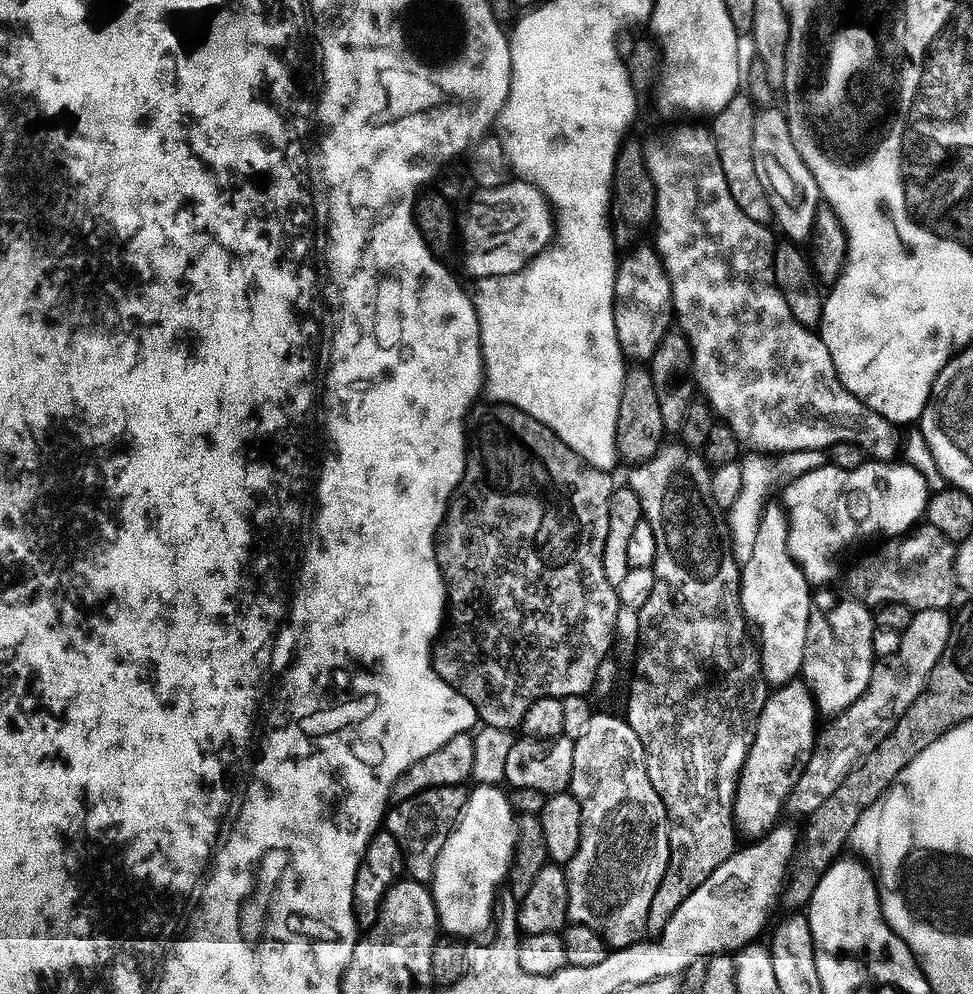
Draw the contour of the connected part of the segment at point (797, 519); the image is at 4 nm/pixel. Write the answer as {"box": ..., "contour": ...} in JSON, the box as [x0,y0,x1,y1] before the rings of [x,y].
{"box":[782,462,930,585],"contour":[[[865,462],[854,470],[825,466],[818,470],[810,470],[784,485],[782,508],[786,513],[788,525],[788,552],[794,562],[800,566],[809,585],[824,584],[835,574],[836,568],[832,565],[832,559],[847,544],[852,544],[863,536],[899,537],[925,515],[930,493],[922,474],[918,474],[918,470],[914,470],[906,462],[892,463]]]}

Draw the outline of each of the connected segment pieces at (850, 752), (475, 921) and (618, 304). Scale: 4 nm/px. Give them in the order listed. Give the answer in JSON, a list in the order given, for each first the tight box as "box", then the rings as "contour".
[{"box":[787,608,953,814],"contour":[[[927,608],[921,612],[913,611],[910,626],[900,634],[898,650],[890,654],[890,658],[876,660],[872,666],[870,682],[866,690],[846,710],[831,717],[828,724],[812,745],[806,766],[798,778],[796,785],[788,796],[787,807],[796,812],[809,814],[818,810],[822,802],[840,786],[852,772],[852,769],[870,754],[887,735],[894,730],[898,718],[910,710],[910,702],[924,692],[926,678],[930,678],[930,670],[934,670],[934,662],[942,658],[942,650],[946,650],[946,642],[952,633],[953,617],[942,608]]]},{"box":[430,784,516,938],"contour":[[[480,784],[476,789],[473,787],[469,791],[466,806],[456,820],[452,833],[446,838],[446,846],[442,846],[432,871],[430,891],[432,901],[436,907],[436,918],[439,927],[443,931],[445,928],[448,931],[445,933],[456,938],[472,936],[475,932],[482,931],[487,924],[489,927],[493,923],[494,905],[498,900],[496,884],[503,885],[505,883],[508,874],[508,863],[512,861],[512,843],[516,837],[514,811],[512,812],[507,798],[504,797],[505,789],[501,788],[495,788],[492,784]]]},{"box":[614,246,674,362],"contour":[[[640,246],[625,256],[628,257],[619,261],[614,282],[614,330],[620,351],[629,361],[648,362],[663,342],[664,336],[669,333],[674,320],[672,287],[656,255],[655,247]]]}]

